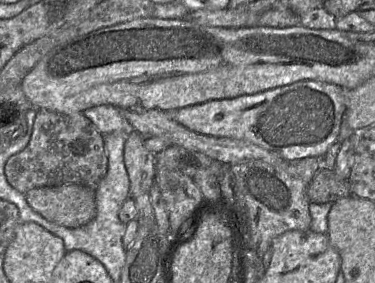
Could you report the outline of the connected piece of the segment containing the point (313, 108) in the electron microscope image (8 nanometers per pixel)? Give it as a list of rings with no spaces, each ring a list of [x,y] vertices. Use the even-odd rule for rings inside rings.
[[[302,80],[252,95],[211,100],[167,113],[193,132],[244,140],[293,161],[323,157],[337,141],[346,110],[345,91],[335,84]]]

